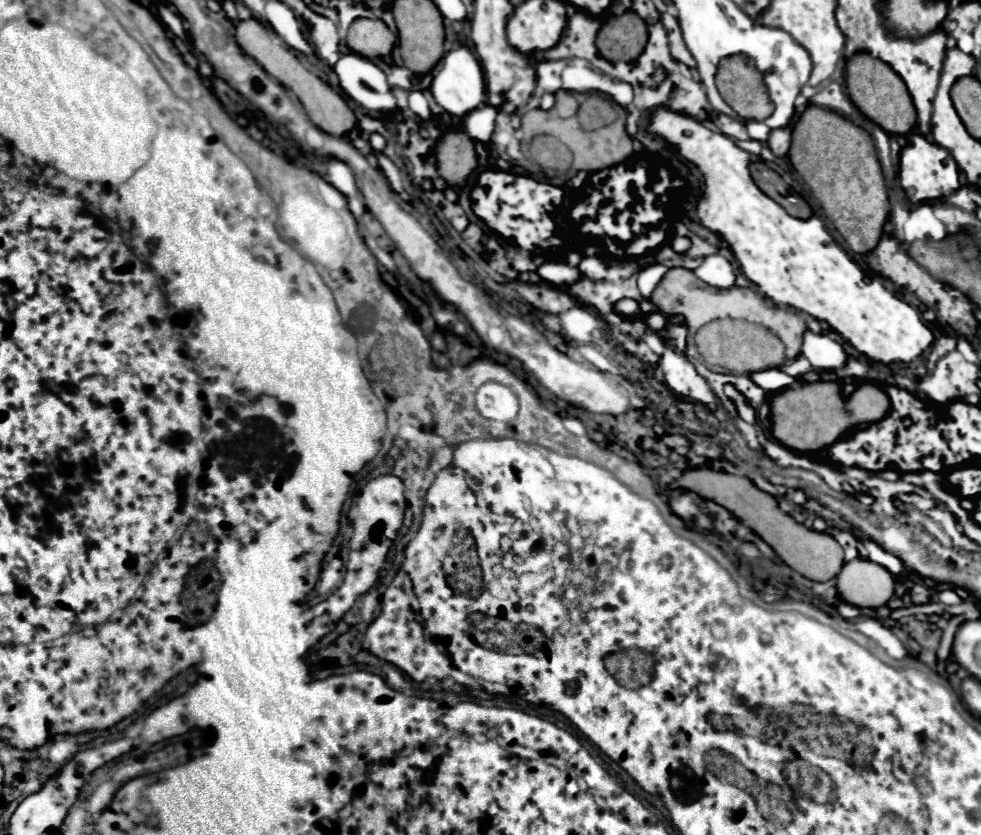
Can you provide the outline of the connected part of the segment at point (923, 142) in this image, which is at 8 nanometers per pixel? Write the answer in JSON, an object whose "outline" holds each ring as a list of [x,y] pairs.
{"outline":[[[912,133],[910,143],[900,151],[900,185],[904,191],[914,189],[914,195],[910,195],[912,203],[948,197],[960,187],[960,171],[948,149],[940,149],[940,145],[930,143],[924,135]]]}

